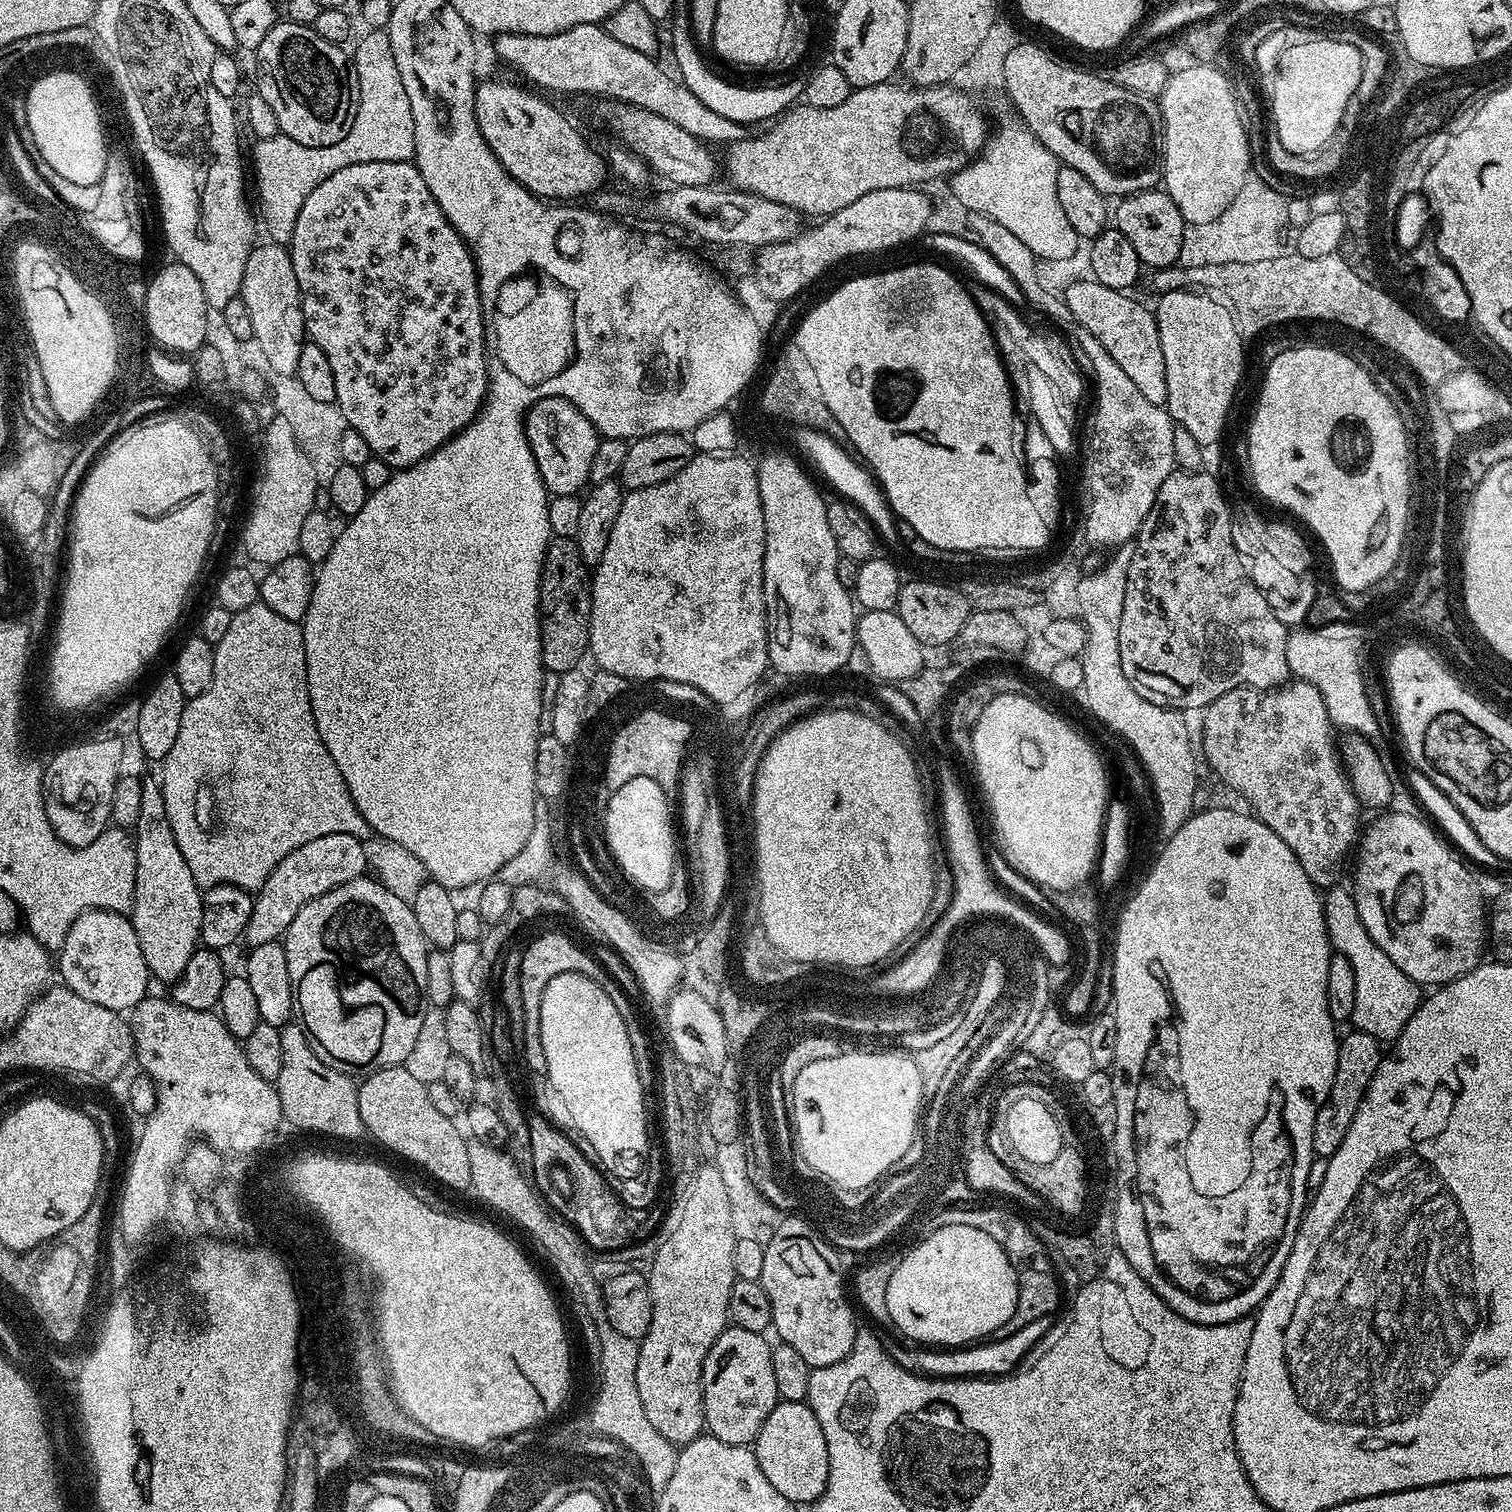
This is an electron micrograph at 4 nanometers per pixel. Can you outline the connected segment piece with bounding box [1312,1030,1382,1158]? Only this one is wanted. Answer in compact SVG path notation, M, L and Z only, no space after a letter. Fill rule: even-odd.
M1353 1030L1348 1036L1339 1037L1334 1082L1330 1086L1330 1094L1326 1102L1314 1118L1312 1150L1317 1157L1330 1157L1336 1153L1338 1146L1342 1146L1342 1138L1346 1138L1346 1133L1350 1130L1350 1122L1354 1122L1354 1114L1358 1114L1358 1106L1380 1065L1382 1059L1380 1048L1382 1048L1381 1041L1359 1030Z

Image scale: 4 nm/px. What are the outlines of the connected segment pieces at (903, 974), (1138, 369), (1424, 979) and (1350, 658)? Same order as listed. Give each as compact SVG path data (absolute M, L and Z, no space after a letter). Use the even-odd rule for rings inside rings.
M948 788L948 831L942 834L944 841L944 852L948 855L946 865L953 874L953 897L950 899L949 909L933 924L933 928L925 934L923 938L906 955L899 957L889 972L881 974L877 980L872 980L864 988L864 996L872 997L877 991L888 992L893 998L900 996L908 996L911 992L914 994L923 993L925 990L932 988L934 981L940 974L944 965L945 957L949 951L949 945L952 943L957 933L961 931L962 926L967 925L973 918L999 918L1001 921L1007 922L1009 925L1015 926L1020 932L1027 934L1033 945L1038 949L1044 960L1049 965L1065 965L1067 959L1074 955L1072 944L1055 928L1052 924L1047 924L1044 920L1039 920L1032 912L1027 912L1020 904L1015 904L1002 889L996 885L996 880L992 877L992 872L988 869L988 860L984 857L984 848L980 845L980 836L976 833L976 820L972 817L970 800L960 800L960 796L956 796L956 792L952 792L952 788Z
M1096 280L1074 282L1063 292L1062 299L1070 308L1075 323L1084 327L1087 335L1102 342L1106 354L1126 370L1130 382L1142 390L1143 396L1149 402L1167 405L1166 358L1162 358L1162 342L1158 338L1153 309L1139 304L1127 291L1110 290L1110 286L1102 286Z
M1392 812L1389 816L1380 816L1372 825L1363 829L1358 840L1358 847L1354 852L1354 864L1356 860L1356 885L1351 885L1350 891L1358 906L1358 918L1362 918L1362 926L1366 926L1366 934L1416 984L1421 986L1439 986L1449 984L1451 980L1457 980L1459 976L1464 976L1470 970L1474 970L1476 965L1481 963L1484 950L1486 952L1486 908L1484 910L1484 896L1480 893L1480 888L1476 885L1476 880L1472 877L1472 872L1467 868L1469 865L1450 847L1449 841L1427 819L1411 816L1408 812Z
M1340 623L1320 627L1303 626L1289 631L1286 642L1286 662L1288 671L1295 679L1305 680L1314 685L1326 702L1333 725L1347 733L1365 738L1376 738L1381 735L1374 710L1366 698L1364 685L1365 665L1358 660L1360 644L1355 633L1357 623Z

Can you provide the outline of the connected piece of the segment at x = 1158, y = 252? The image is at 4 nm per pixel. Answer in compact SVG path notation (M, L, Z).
M1139 192L1123 197L1117 204L1120 205L1114 208L1114 227L1130 238L1134 250L1138 250L1141 265L1148 267L1149 264L1152 270L1173 267L1180 259L1186 225L1178 206L1174 206L1167 192Z

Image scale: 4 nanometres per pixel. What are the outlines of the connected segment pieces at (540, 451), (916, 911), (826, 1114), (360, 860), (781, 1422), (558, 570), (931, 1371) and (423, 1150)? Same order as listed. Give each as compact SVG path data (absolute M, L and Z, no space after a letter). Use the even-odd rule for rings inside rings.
M544 396L528 409L524 421L524 433L534 454L534 462L540 471L545 489L552 496L574 496L589 483L590 462L594 462L594 450L602 439L596 433L592 420L571 399L562 396Z
M837 706L830 708L829 712L816 710L804 716L803 719L797 720L784 729L780 735L774 737L769 747L763 752L760 765L757 767L756 781L753 785L758 793L756 822L760 826L760 861L762 863L760 889L765 891L764 925L766 925L766 931L768 931L769 936L772 936L770 942L777 946L777 950L787 952L787 955L793 957L800 957L801 963L815 964L817 966L832 966L830 964L837 964L840 968L868 968L871 964L876 964L879 960L886 959L888 955L891 957L895 953L896 947L903 940L906 940L907 936L920 925L922 918L926 915L926 910L929 909L930 900L933 897L935 870L938 864L936 860L932 861L932 824L928 821L928 808L924 805L924 788L920 785L920 772L916 769L916 764L912 761L912 756L908 753L907 746L895 736L897 733L893 729L884 727L883 723L879 720L871 720L849 708L840 708Z
M883 1050L812 1061L794 1079L790 1119L795 1151L801 1161L804 1159L817 1172L815 1175L821 1181L848 1192L860 1192L879 1176L887 1177L896 1168L895 1164L905 1159L903 1148L917 1143L925 1103L920 1082L916 1080L916 1052Z
M326 834L292 851L269 874L253 899L250 922L244 935L248 946L253 948L270 939L281 939L306 902L348 881L361 879L368 867L363 839L350 834Z
M799 1400L777 1403L775 1410L766 1418L760 1433L754 1441L754 1451L762 1474L770 1481L770 1486L782 1494L782 1498L797 1506L810 1506L826 1490L828 1481L828 1455L826 1438L822 1426L814 1418L814 1410Z
M557 536L548 541L540 575L540 641L545 669L557 674L577 667L589 651L592 577L575 539Z
M1052 1316L1038 1318L1038 1322L1030 1322L1030 1326L1018 1330L1011 1338L996 1338L991 1342L977 1343L975 1346L956 1346L951 1350L933 1350L924 1346L919 1349L921 1352L913 1354L911 1367L917 1373L933 1378L992 1378L997 1375L998 1370L1015 1369L1018 1357L1024 1357L1051 1330L1053 1323Z
M406 1066L383 1068L377 1072L369 1072L358 1084L358 1110L362 1114L367 1135L373 1136L384 1148L405 1156L412 1164L425 1168L434 1179L448 1188L467 1189L472 1183L470 1178L470 1154L468 1153L468 1140L465 1133L455 1128L453 1117L443 1116L430 1102L428 1085L424 1084Z

